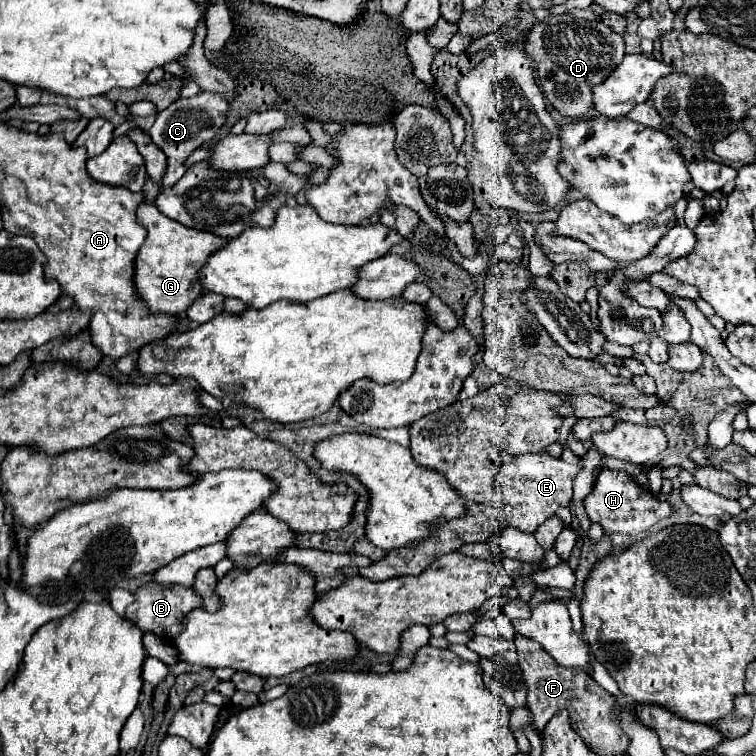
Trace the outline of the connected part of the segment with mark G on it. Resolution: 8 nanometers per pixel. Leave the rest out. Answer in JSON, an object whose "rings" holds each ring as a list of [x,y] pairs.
{"rings":[[[143,203],[137,209],[141,225],[147,227],[147,239],[137,255],[137,269],[133,281],[139,297],[149,305],[151,311],[163,311],[171,315],[185,315],[185,309],[203,293],[201,281],[197,281],[197,269],[205,265],[209,253],[215,253],[227,239],[217,237],[209,231],[185,227],[165,217],[155,205]]]}

